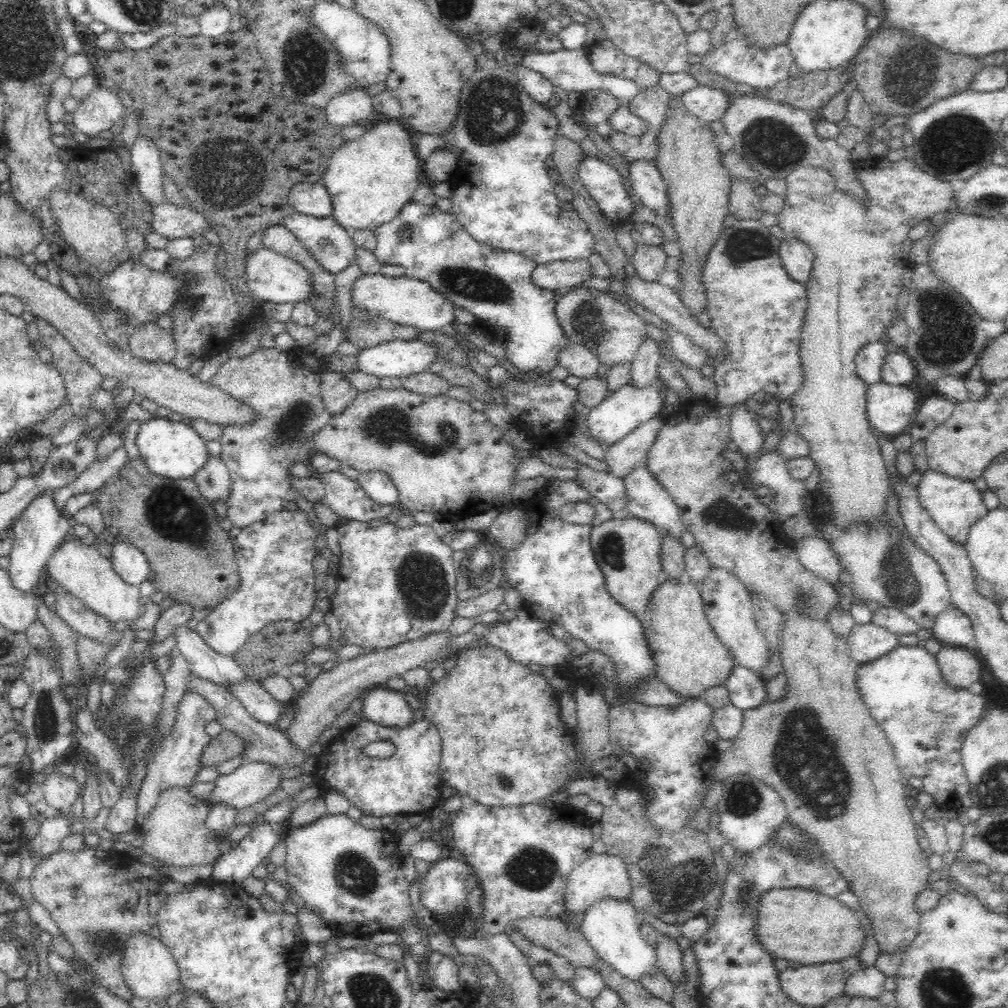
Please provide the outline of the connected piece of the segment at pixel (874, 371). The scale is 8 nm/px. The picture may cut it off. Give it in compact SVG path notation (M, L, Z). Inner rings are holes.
M884 340L868 342L856 353L856 375L866 383L866 386L880 382L880 368L887 354Z

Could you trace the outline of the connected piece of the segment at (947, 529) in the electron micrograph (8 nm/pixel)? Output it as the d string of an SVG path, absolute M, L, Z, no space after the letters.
M925 470L917 485L917 494L922 507L940 528L940 531L958 544L965 544L970 526L989 512L983 502L983 492L978 490L972 481L953 478L939 471Z

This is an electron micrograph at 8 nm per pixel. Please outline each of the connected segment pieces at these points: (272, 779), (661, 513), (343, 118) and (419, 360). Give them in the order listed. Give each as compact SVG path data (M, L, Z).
M243 762L240 766L226 775L218 775L214 783L214 788L210 795L206 798L206 802L211 805L224 805L226 807L234 807L239 810L247 806L256 804L256 802L270 796L278 784L280 784L280 777L278 777L278 770L270 767L268 763L261 762Z
M647 466L634 468L624 482L626 503L622 509L626 508L632 517L650 522L663 535L680 541L685 528L678 507Z
M364 88L348 89L326 105L327 122L339 128L359 125L373 112L372 96Z
M417 338L409 341L383 342L376 346L359 349L358 354L356 354L356 364L358 365L358 371L368 374L368 376L378 377L379 379L386 377L402 378L426 371L430 362L437 360L436 350L438 350L436 345L420 342Z

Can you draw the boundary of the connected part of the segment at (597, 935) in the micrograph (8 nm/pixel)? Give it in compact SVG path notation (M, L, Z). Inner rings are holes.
M604 899L592 905L576 926L606 965L616 970L622 977L640 983L642 978L652 976L656 972L659 959L658 953L642 939L638 928L640 923L639 914L628 901Z

